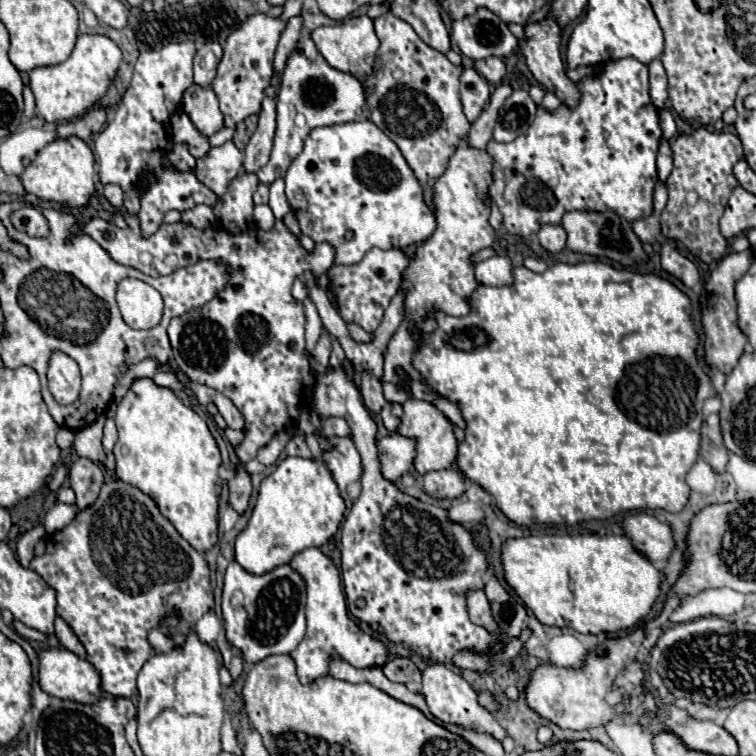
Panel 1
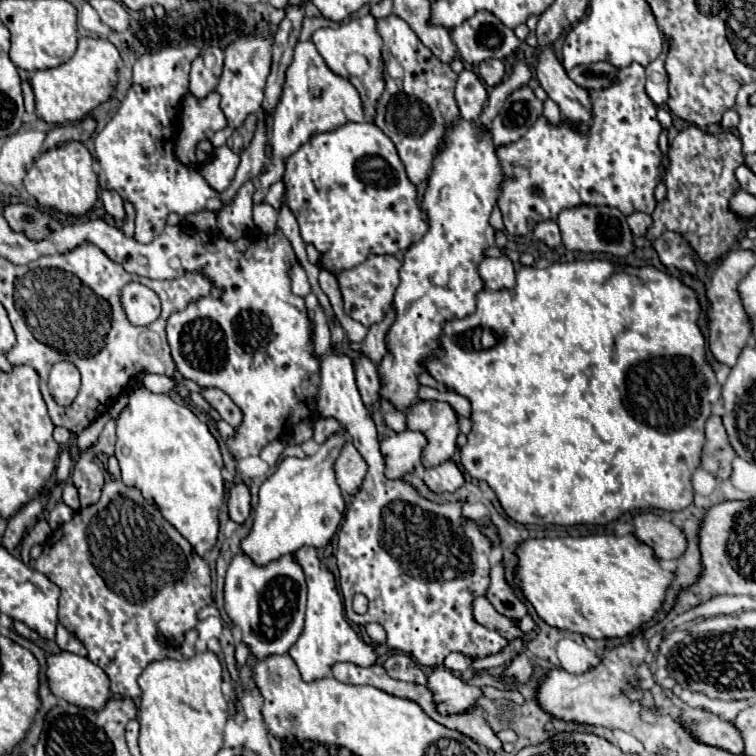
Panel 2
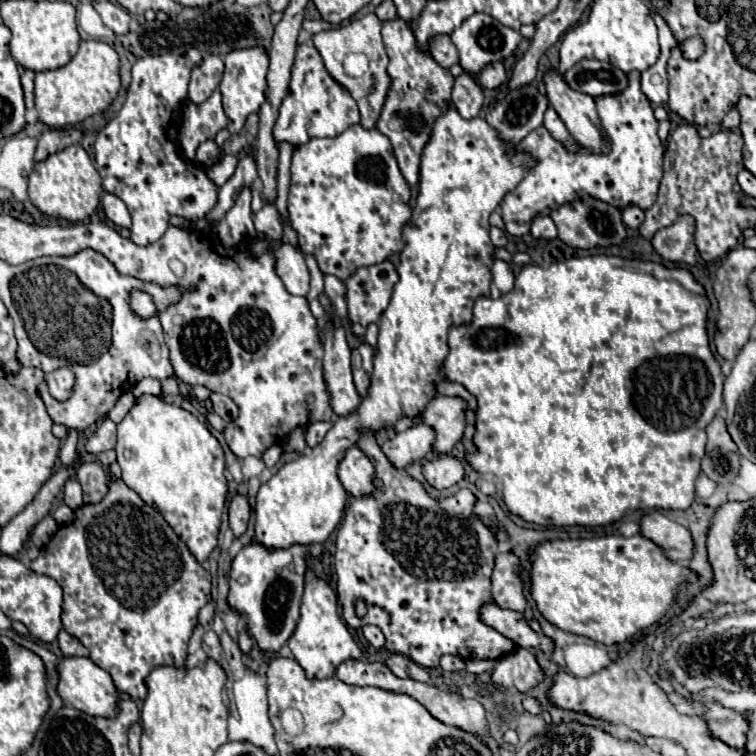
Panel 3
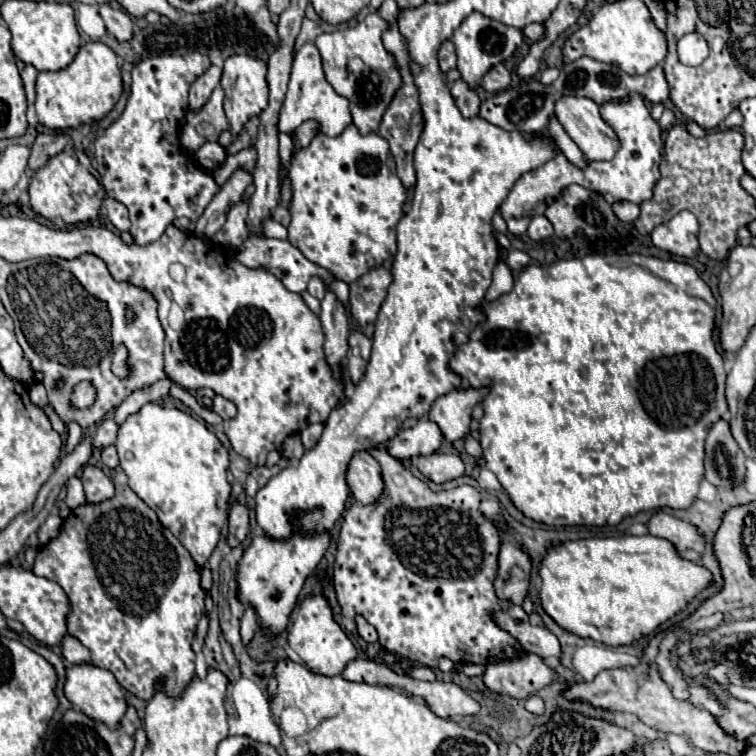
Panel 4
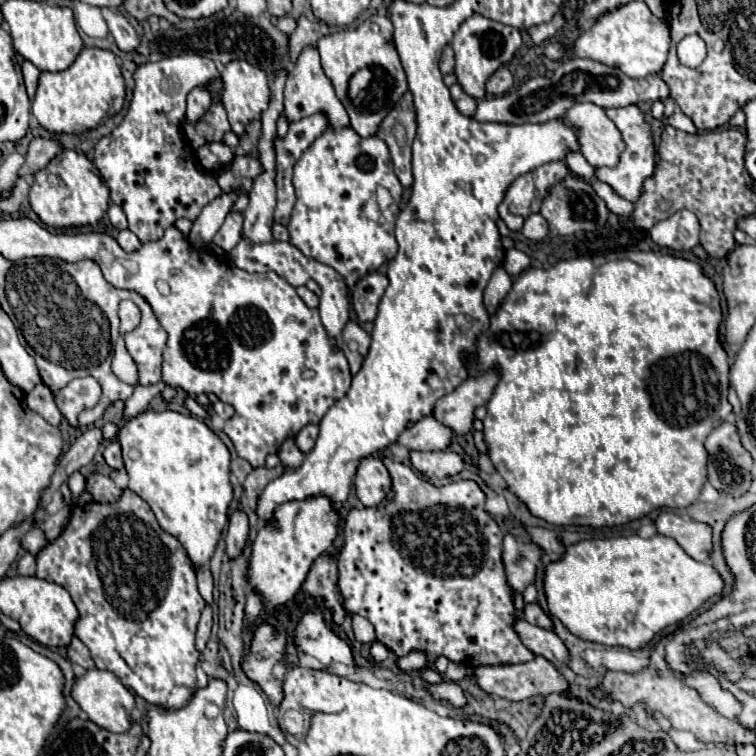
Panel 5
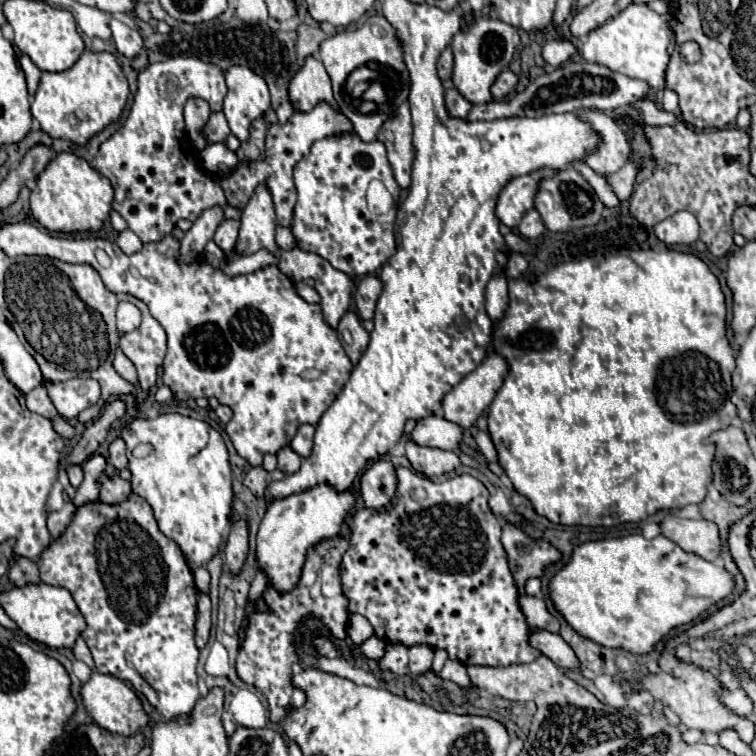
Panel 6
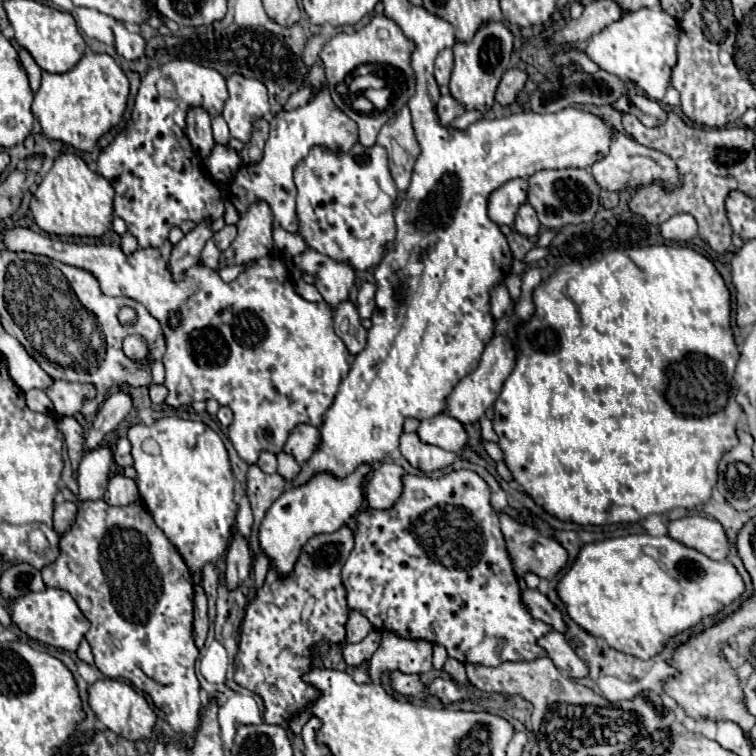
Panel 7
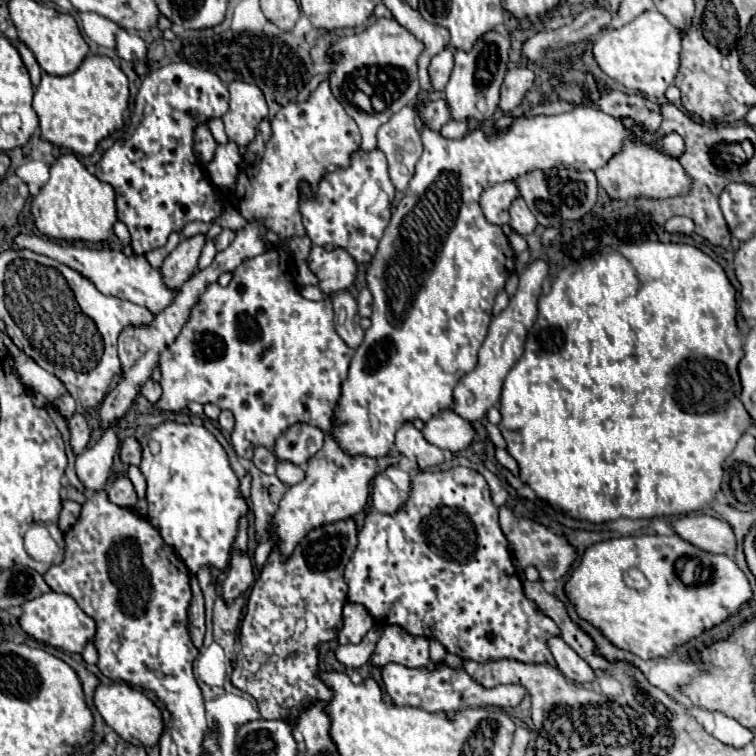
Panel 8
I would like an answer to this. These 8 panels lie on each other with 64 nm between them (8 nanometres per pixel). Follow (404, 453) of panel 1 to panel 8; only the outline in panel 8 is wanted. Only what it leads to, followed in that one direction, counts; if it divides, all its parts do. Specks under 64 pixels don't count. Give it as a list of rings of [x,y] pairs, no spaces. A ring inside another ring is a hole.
[[[444,410],[432,420],[424,422],[422,434],[430,444],[456,454],[470,446],[474,438],[474,428],[452,410]]]

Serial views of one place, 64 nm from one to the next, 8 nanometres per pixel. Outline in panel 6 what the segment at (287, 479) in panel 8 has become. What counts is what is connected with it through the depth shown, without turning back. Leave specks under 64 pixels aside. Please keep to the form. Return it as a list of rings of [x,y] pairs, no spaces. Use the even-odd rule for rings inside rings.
[[[284,446],[276,456],[278,456],[278,468],[280,468],[284,474],[292,474],[292,472],[296,472],[296,470],[300,468],[302,458],[300,458],[290,446]]]

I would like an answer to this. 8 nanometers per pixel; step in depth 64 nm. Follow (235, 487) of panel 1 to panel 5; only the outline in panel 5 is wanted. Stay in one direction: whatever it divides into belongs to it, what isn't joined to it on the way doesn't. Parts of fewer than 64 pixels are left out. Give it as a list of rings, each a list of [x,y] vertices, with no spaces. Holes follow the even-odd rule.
[[[234,510],[230,516],[230,528],[226,534],[226,552],[230,558],[236,558],[244,548],[248,538],[248,516],[242,510]]]

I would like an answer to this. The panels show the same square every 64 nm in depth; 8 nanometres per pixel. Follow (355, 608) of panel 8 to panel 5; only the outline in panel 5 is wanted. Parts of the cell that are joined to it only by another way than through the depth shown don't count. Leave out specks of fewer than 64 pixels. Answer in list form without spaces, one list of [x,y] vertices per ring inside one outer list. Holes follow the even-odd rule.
[[[352,616],[352,622],[354,622],[354,634],[356,634],[356,640],[360,642],[376,642],[376,636],[374,636],[374,628],[372,624],[364,618],[364,616]]]

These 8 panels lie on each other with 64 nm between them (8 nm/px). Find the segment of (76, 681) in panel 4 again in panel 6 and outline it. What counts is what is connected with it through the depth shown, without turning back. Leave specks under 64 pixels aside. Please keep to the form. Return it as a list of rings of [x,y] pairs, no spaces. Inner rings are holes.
[[[92,672],[90,680],[82,684],[80,696],[82,696],[84,708],[90,714],[90,718],[104,730],[110,730],[110,732],[116,732],[122,736],[132,736],[136,730],[140,730],[142,726],[148,724],[148,716],[144,714],[142,702],[136,696],[136,692],[126,682],[118,680],[112,674]]]

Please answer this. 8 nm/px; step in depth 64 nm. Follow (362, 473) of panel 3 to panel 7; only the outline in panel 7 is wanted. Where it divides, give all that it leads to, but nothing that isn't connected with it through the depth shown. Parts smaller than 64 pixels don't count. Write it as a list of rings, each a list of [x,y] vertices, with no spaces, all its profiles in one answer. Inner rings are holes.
[[[380,462],[366,480],[366,502],[370,508],[386,510],[390,508],[402,492],[404,468],[394,462]]]

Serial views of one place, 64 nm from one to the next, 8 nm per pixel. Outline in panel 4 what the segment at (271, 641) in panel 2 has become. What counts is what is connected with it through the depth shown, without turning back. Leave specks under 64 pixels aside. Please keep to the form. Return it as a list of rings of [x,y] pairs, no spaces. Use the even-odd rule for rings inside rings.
[[[294,534],[290,540],[270,540],[266,536],[256,536],[242,554],[242,558],[238,560],[236,582],[240,602],[254,608],[258,624],[272,638],[278,638],[282,632],[286,632],[290,624],[290,614],[296,608],[304,580],[322,560],[328,542],[330,534],[316,534],[316,536]]]

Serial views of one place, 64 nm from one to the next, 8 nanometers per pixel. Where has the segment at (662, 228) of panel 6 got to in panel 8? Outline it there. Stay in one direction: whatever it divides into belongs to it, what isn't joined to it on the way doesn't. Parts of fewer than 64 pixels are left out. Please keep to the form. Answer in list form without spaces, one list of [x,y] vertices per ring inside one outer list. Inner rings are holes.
[[[674,216],[666,222],[666,232],[668,234],[684,234],[684,236],[690,236],[694,232],[694,222],[686,216]]]

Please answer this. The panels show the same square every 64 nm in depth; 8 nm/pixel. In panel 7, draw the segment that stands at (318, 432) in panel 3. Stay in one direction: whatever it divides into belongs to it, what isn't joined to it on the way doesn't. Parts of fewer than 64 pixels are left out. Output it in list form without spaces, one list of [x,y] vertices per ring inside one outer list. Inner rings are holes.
[[[298,424],[294,428],[294,434],[290,434],[290,438],[288,438],[284,452],[294,454],[294,458],[298,462],[306,462],[312,456],[312,452],[316,450],[318,438],[320,438],[318,428],[310,426],[310,424]]]

